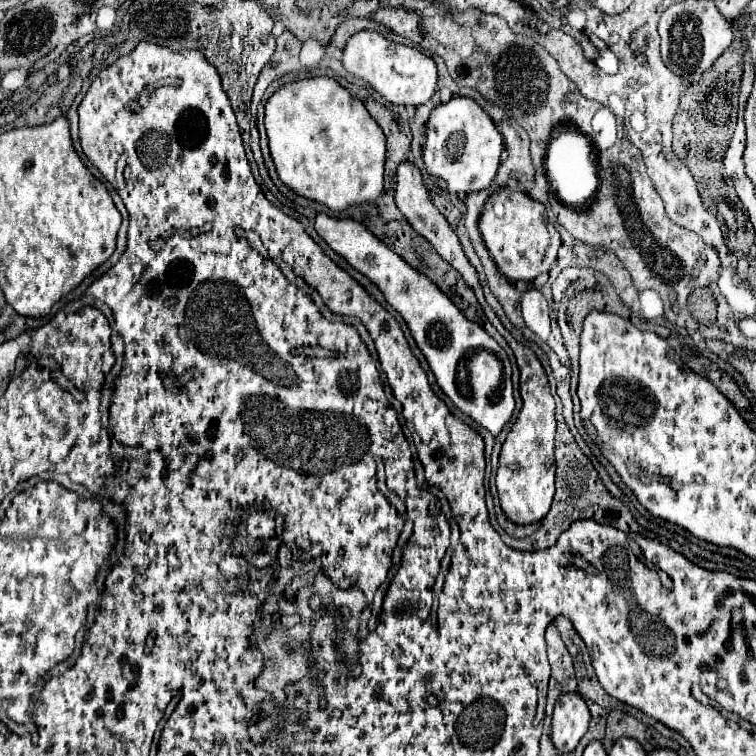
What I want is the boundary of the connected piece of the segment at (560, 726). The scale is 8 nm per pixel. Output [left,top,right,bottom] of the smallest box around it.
[551,692,589,752]

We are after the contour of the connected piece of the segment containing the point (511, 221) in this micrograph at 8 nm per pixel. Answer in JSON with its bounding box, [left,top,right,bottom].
[479,188,561,284]

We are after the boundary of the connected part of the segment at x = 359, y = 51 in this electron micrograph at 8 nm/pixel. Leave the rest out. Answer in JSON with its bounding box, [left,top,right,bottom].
[343,30,437,108]

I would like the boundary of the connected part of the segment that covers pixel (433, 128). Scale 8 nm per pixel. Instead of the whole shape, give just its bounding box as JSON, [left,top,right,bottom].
[423,98,503,196]

